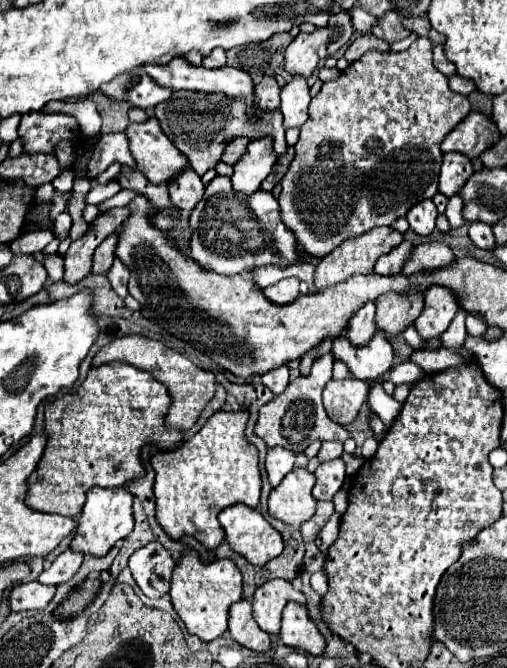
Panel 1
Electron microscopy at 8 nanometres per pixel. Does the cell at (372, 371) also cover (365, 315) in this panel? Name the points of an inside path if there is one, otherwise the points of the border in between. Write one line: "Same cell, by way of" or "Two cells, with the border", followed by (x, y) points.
Two cells, with the border (348, 327), (349, 337), (352, 338), (352, 342), (355, 345), (366, 344), (378, 330)

